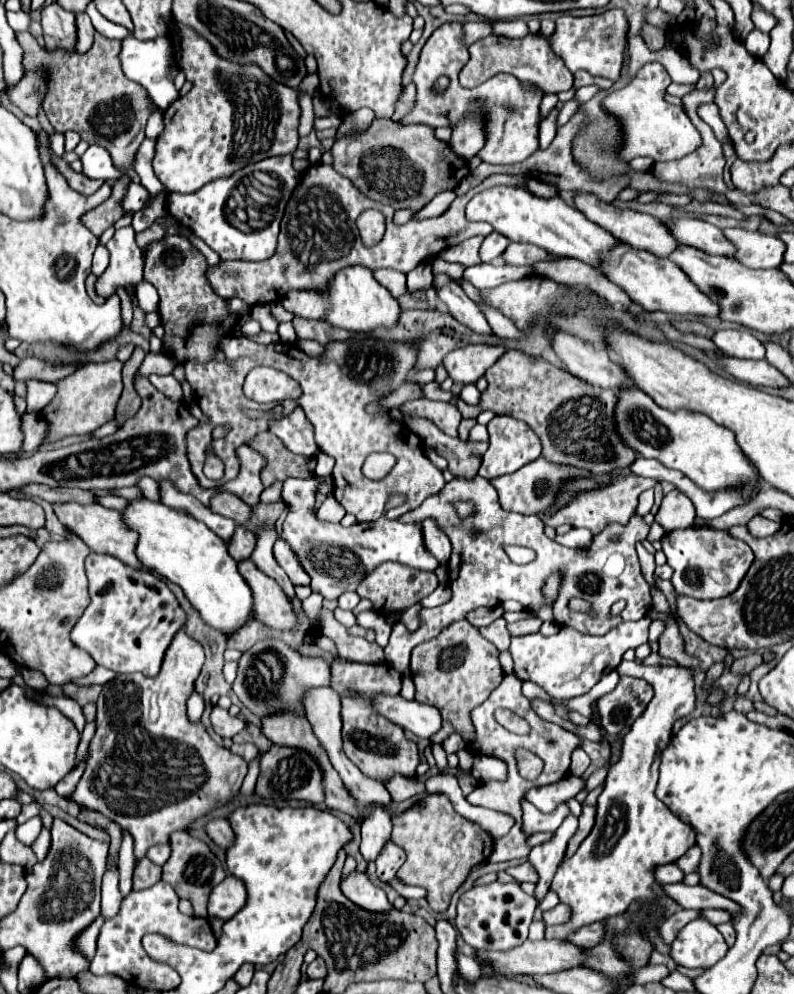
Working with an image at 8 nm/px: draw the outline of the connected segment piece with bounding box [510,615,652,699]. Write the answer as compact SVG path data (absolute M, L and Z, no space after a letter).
M650 615L642 617L640 621L620 623L612 631L602 637L592 637L578 633L570 627L562 627L560 633L552 637L544 637L542 633L512 637L510 653L514 659L514 673L522 681L538 683L550 697L556 699L570 699L588 693L604 673L616 669L622 661L622 655L628 649L636 649L648 641L648 627L652 619Z

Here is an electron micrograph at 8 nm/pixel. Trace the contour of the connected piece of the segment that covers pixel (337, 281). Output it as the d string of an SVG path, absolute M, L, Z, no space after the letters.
M346 267L338 271L334 277L334 283L330 283L332 291L318 295L312 291L290 291L284 299L282 305L286 311L304 317L304 319L324 319L332 323L334 327L342 327L346 331L354 333L370 333L374 329L392 329L398 323L400 317L400 303L392 293L382 287L370 269L366 267Z

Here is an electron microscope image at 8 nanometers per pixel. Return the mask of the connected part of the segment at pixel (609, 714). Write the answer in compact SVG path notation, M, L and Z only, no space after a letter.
M620 677L618 687L602 695L598 701L602 729L606 733L618 733L632 725L642 715L652 697L654 689L648 681L636 677Z

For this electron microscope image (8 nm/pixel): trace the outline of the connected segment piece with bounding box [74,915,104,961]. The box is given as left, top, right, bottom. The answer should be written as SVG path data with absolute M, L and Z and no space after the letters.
M98 915L84 931L78 933L76 941L74 941L74 951L78 951L82 957L86 957L88 961L94 959L94 951L96 951L96 937L100 933L100 927L104 923L104 917Z

